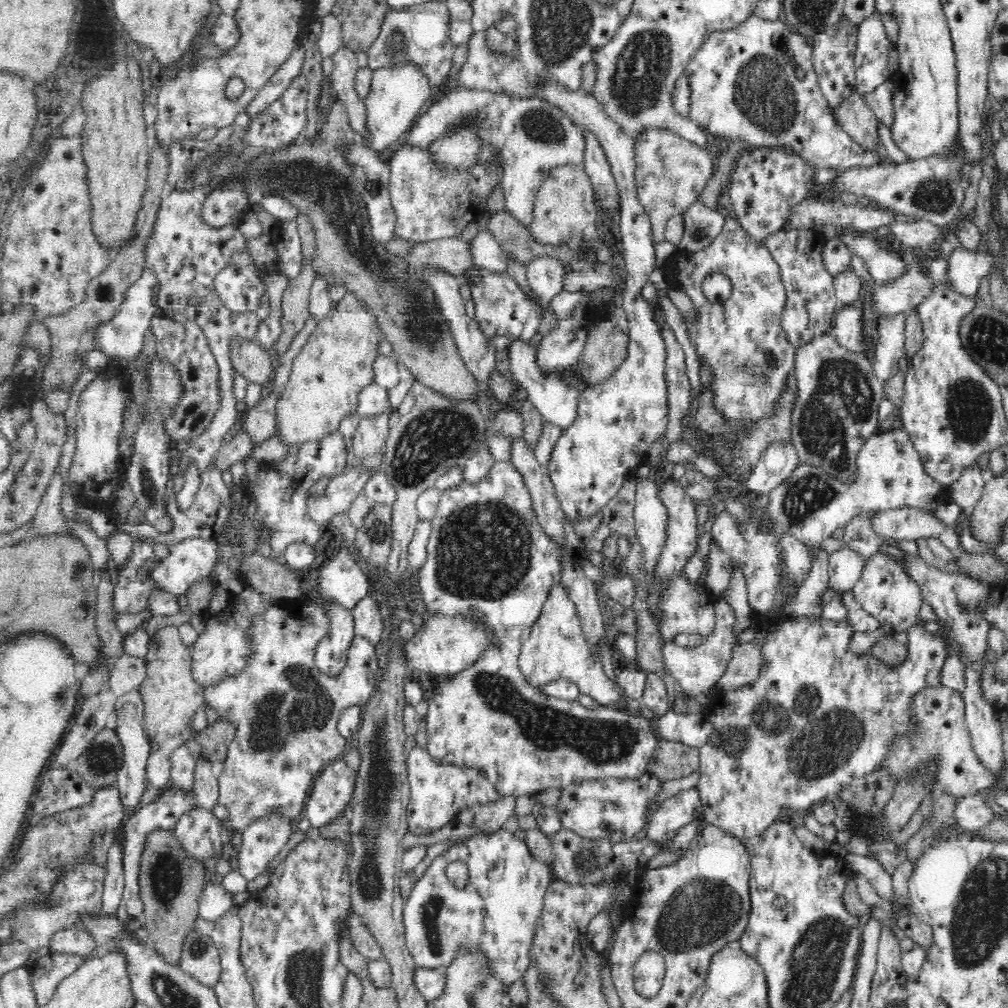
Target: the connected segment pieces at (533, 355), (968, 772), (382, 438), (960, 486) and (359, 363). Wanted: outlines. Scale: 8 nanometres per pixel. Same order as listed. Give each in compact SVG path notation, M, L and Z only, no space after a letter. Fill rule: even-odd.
M508 336L512 342L504 346L508 354L508 370L514 378L516 388L520 395L526 396L530 402L542 413L542 417L550 424L556 424L562 429L570 427L576 419L576 398L578 394L570 390L561 380L555 379L550 372L541 368L537 359L537 347L530 342L526 342L517 336Z
M939 684L922 690L917 697L915 714L921 720L921 728L916 734L900 739L895 744L893 753L887 758L886 762L891 766L891 770L893 772L900 772L900 770L908 772L922 758L931 754L931 756L937 756L941 760L941 773L939 774L939 781L932 786L929 794L935 796L933 790L936 787L947 788L945 791L951 792L958 799L974 794L996 792L998 786L1000 786L998 775L986 768L986 765L973 751L969 731L965 727L965 705L961 693ZM918 733L921 733L921 735L918 735Z
M374 412L359 420L357 432L353 435L352 440L355 441L355 454L370 454L372 450L378 451L386 440L389 438L389 430L393 420L389 412Z
M974 464L952 485L952 502L963 510L972 510L984 494L986 477Z
M343 298L338 301L338 306L317 324L316 330L292 361L285 390L276 403L283 441L294 444L296 448L307 441L318 441L338 430L340 422L350 412L355 412L356 396L360 388L373 381L373 360L377 356L377 347L381 339L382 333L378 331L374 317L364 307L364 302L357 299L356 303L348 305Z

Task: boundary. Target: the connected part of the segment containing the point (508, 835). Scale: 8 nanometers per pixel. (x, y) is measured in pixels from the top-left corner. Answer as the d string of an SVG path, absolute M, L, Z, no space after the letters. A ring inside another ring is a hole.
M506 829L476 835L461 845L450 847L431 862L404 905L405 938L414 965L420 968L445 968L452 961L459 945L468 943L474 947L478 943L496 963L498 977L510 984L523 978L532 958L538 924L543 916L543 902L551 884L552 876L548 867L534 858L525 840L516 838L514 833ZM454 861L465 862L469 870L469 882L463 889L454 887L446 877L446 866Z

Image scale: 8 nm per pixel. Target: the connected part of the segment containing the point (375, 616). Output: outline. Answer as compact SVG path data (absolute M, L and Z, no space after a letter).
M367 595L358 598L352 613L355 620L355 635L367 636L372 642L378 643L383 625L377 602Z

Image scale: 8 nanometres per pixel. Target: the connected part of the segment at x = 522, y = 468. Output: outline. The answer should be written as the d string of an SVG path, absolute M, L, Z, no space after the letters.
M511 438L509 464L520 474L527 492L530 494L539 523L551 534L555 540L564 537L563 513L556 497L553 485L546 479L543 466L538 463L534 455L534 448L526 440Z

